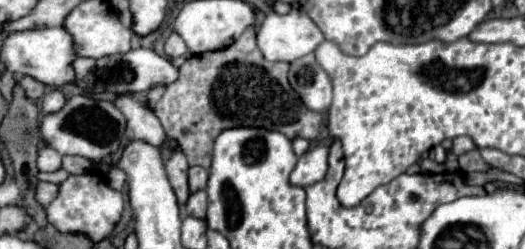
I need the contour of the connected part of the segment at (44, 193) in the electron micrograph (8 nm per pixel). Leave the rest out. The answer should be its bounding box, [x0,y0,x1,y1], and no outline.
[36,181,58,207]

